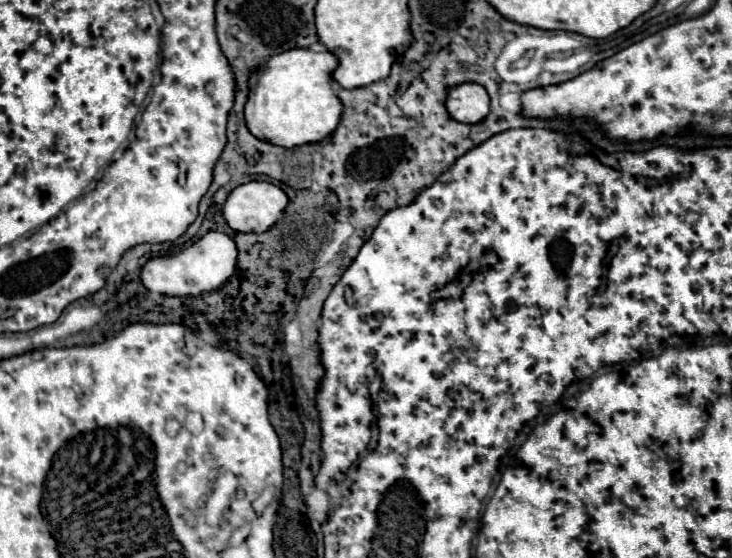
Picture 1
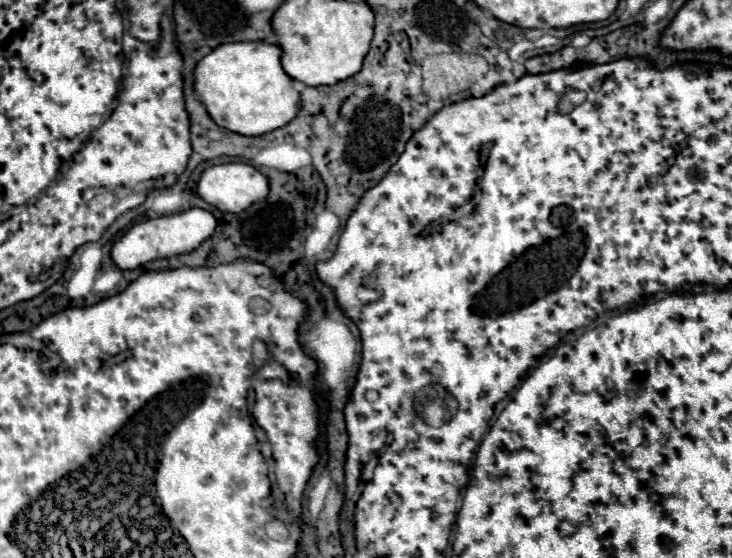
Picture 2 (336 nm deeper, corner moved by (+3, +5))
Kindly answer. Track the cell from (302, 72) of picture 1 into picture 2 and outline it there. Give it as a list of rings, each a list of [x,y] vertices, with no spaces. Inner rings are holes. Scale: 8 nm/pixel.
[[[234,42],[218,46],[198,62],[194,88],[202,96],[208,114],[218,126],[244,136],[262,136],[282,128],[294,120],[294,116],[298,116],[300,108],[300,92],[294,88],[294,80],[282,72],[282,48],[266,42]]]

